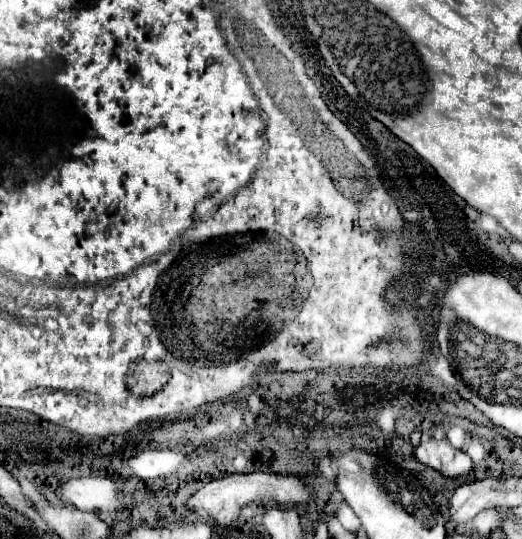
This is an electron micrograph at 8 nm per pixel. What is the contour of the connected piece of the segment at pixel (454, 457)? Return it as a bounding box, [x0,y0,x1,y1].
[415,437,473,477]

